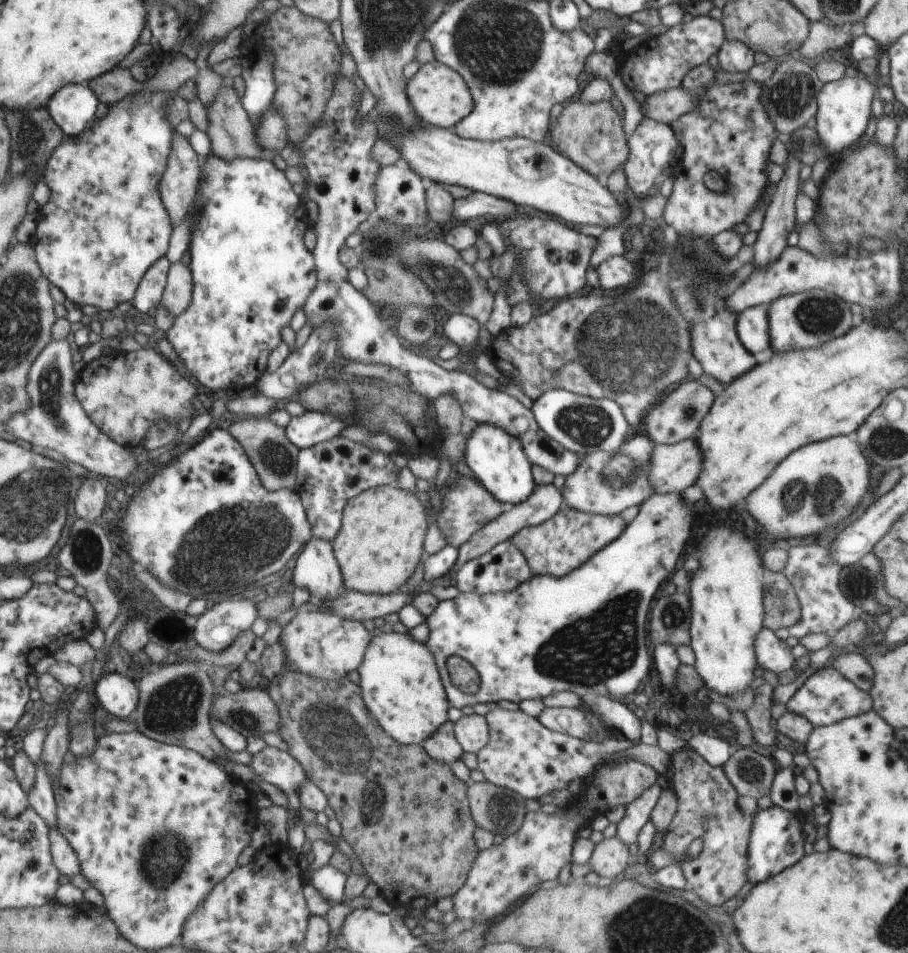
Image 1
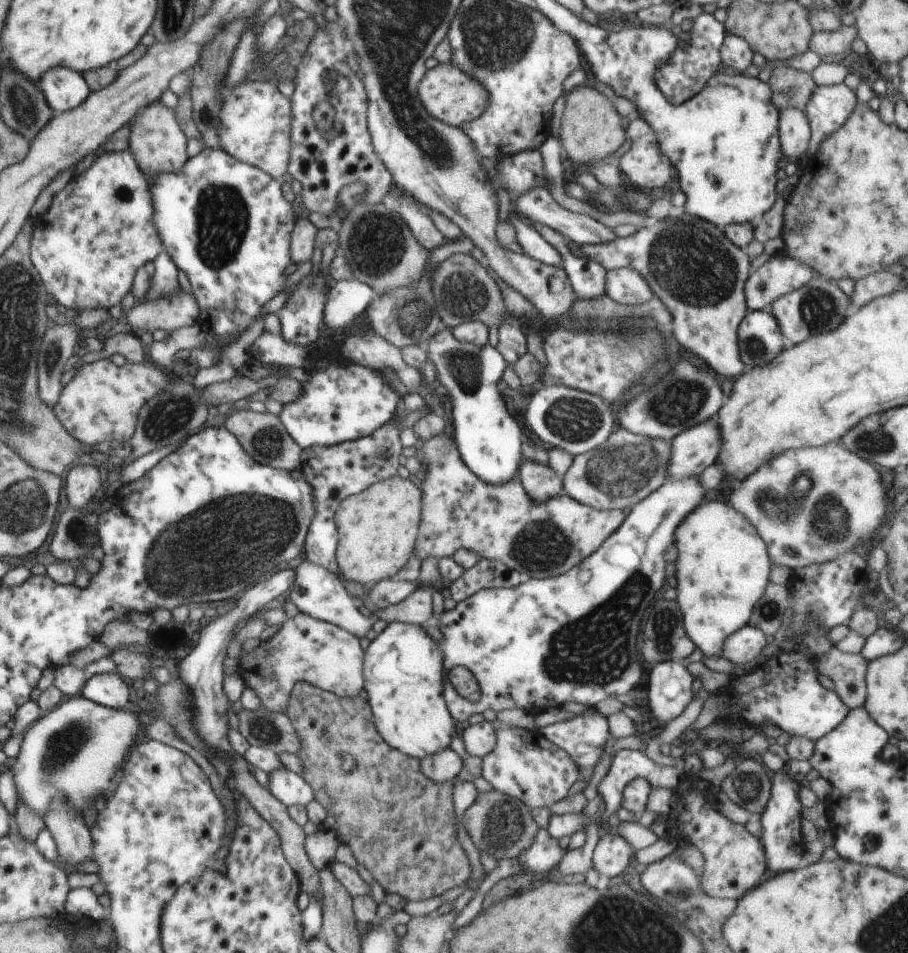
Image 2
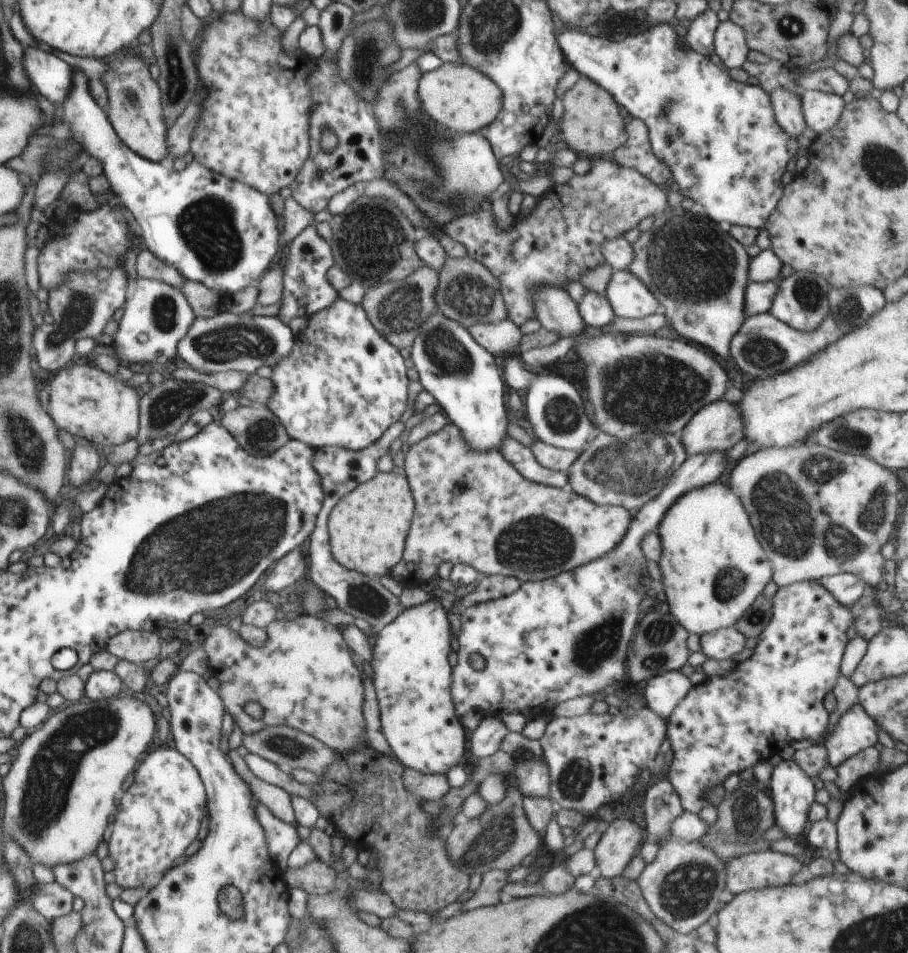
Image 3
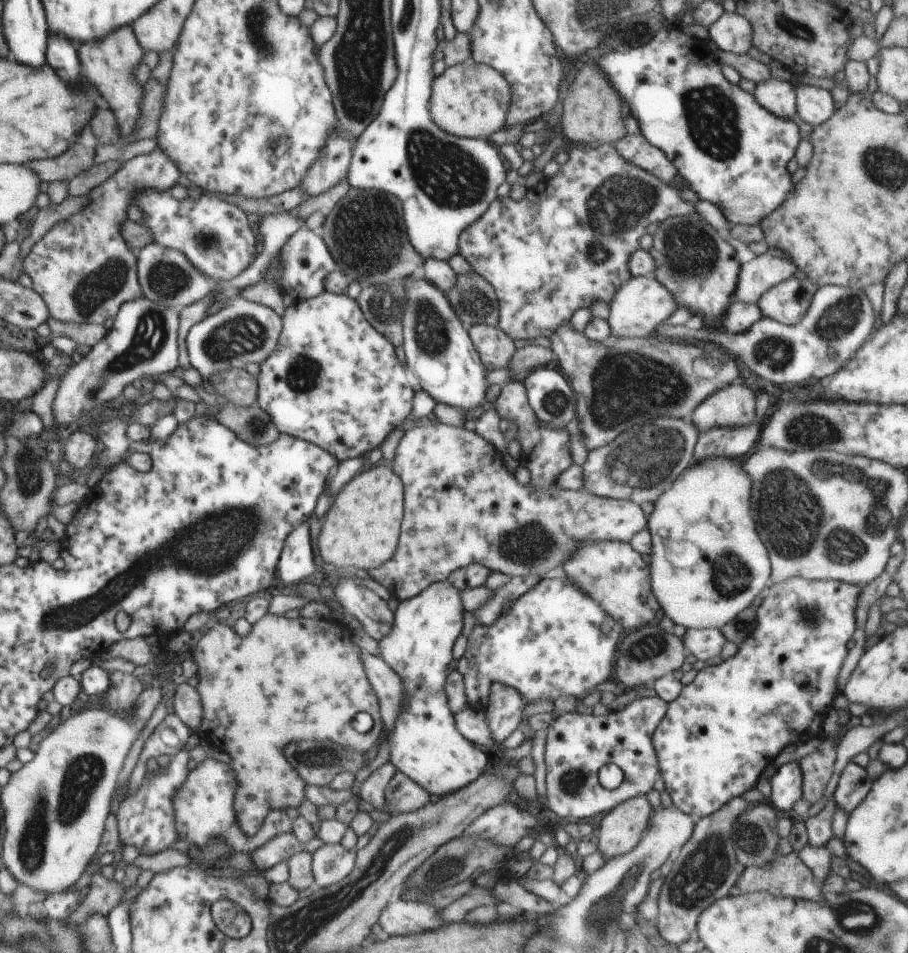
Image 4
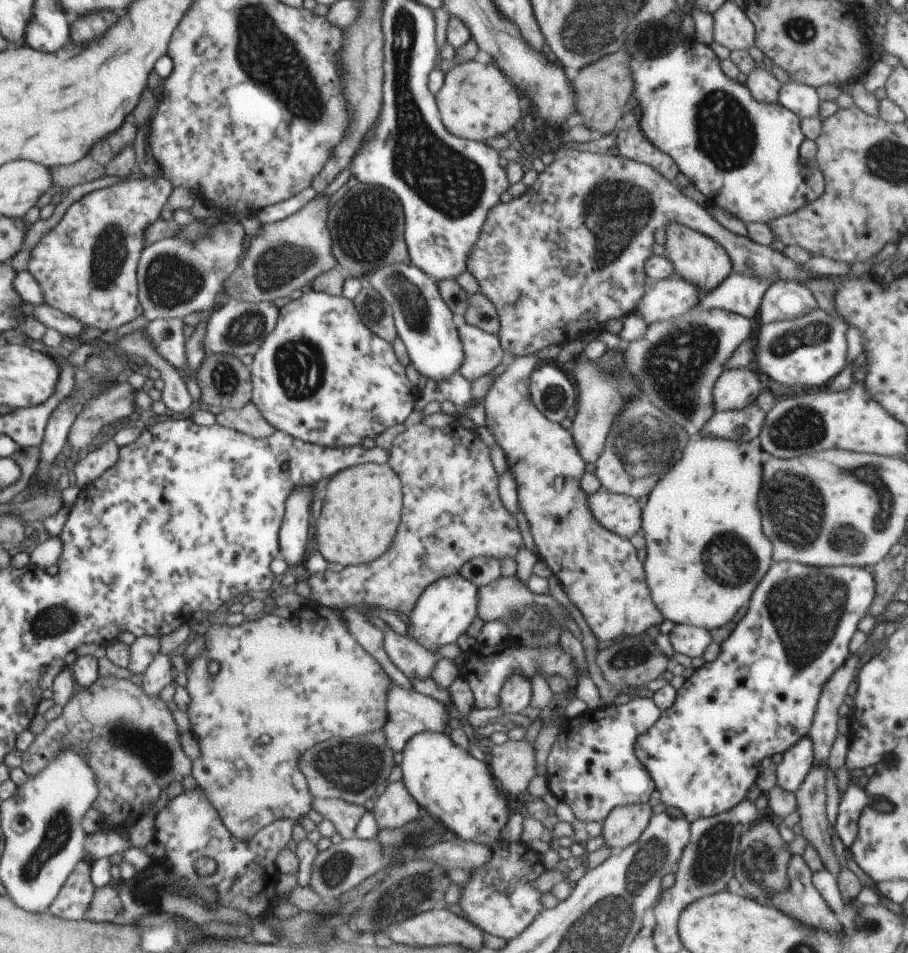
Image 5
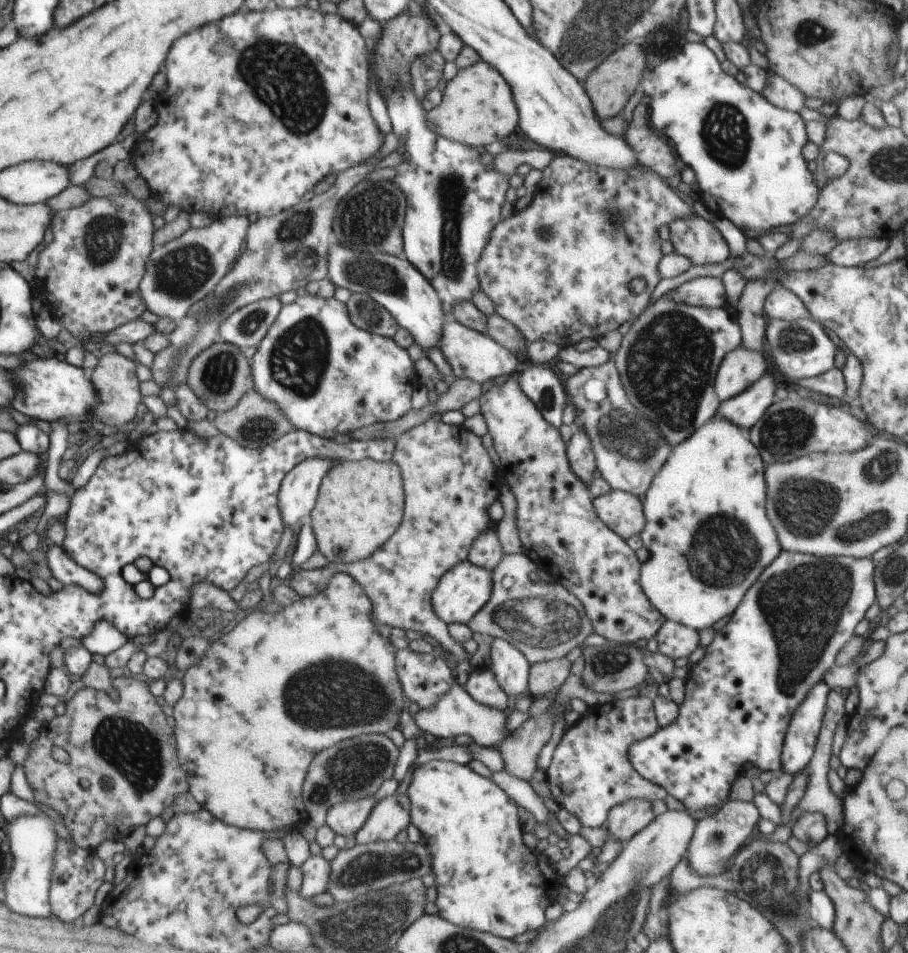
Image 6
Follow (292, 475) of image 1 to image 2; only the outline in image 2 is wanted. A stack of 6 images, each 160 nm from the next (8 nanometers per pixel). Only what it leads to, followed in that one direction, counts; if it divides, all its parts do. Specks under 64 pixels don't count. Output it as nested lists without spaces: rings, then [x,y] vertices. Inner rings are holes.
[[[248,410],[230,412],[224,428],[234,434],[242,448],[260,464],[275,469],[294,470],[301,463],[301,446],[288,434],[279,415]]]

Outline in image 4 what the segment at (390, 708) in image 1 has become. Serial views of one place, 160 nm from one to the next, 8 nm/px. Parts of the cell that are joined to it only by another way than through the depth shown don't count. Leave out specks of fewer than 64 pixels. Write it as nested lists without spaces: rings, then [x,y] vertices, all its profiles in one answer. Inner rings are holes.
[[[450,582],[430,584],[418,596],[400,603],[390,634],[379,641],[382,659],[406,688],[404,708],[388,740],[389,762],[430,795],[461,790],[489,767],[486,754],[456,729],[446,696],[448,666],[453,660],[453,646],[462,633],[464,612],[460,591]]]

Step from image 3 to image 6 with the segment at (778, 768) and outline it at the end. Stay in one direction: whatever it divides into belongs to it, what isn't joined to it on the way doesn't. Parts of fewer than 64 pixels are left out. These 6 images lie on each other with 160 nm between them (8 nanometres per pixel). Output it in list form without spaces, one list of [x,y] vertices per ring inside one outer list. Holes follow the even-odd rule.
[[[818,681],[792,713],[781,752],[781,771],[800,773],[814,758],[830,687]]]

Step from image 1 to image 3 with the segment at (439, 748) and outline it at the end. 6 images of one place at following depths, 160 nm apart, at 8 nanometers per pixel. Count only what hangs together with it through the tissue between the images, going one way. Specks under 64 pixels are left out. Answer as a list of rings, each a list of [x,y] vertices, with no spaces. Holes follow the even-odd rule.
[[[404,769],[401,776],[405,790],[422,802],[438,801],[447,797],[450,790],[446,775],[425,775],[414,769]]]

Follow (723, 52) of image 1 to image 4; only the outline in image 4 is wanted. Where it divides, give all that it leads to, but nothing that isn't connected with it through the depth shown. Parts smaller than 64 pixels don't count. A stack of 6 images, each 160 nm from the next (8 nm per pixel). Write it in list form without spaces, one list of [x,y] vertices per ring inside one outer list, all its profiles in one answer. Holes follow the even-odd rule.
[[[725,12],[710,26],[710,40],[720,50],[746,54],[753,47],[753,28],[740,14]]]

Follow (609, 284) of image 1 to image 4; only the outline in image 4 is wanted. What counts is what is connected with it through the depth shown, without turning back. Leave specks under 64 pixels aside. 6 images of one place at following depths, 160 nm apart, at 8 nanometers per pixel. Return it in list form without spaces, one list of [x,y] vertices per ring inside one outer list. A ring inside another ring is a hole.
[[[646,276],[631,277],[628,282],[624,282],[608,305],[610,314],[607,322],[612,330],[611,334],[624,338],[651,336],[656,327],[679,308],[672,294],[656,278]]]

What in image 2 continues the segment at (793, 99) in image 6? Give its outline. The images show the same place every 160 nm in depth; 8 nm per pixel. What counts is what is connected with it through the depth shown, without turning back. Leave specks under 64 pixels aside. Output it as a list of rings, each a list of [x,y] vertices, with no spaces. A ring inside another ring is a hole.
[[[844,83],[820,85],[812,89],[805,108],[811,128],[806,152],[808,157],[818,150],[827,136],[836,132],[848,120],[857,104],[855,92]]]

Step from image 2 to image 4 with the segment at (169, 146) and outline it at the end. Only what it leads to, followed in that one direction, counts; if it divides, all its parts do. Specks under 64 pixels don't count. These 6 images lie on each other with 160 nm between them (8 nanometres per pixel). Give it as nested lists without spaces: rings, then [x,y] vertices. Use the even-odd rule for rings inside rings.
[[[124,26],[122,30],[114,30],[114,34],[110,34],[108,38],[102,38],[98,42],[80,44],[78,58],[80,58],[82,74],[86,74],[90,84],[94,84],[100,90],[100,94],[104,96],[104,100],[110,104],[118,122],[122,124],[121,136],[127,140],[133,133],[135,122],[141,113],[141,96],[144,88],[140,88],[132,78],[132,70],[142,58],[142,48],[136,40],[132,28]]]

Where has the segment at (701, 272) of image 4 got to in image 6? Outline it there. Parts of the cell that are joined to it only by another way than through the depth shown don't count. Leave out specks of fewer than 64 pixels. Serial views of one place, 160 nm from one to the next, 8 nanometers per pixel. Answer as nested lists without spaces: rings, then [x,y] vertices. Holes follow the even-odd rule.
[[[698,215],[677,218],[669,224],[669,240],[673,244],[674,252],[689,258],[693,265],[718,264],[729,257],[728,244],[722,234],[709,221]]]

